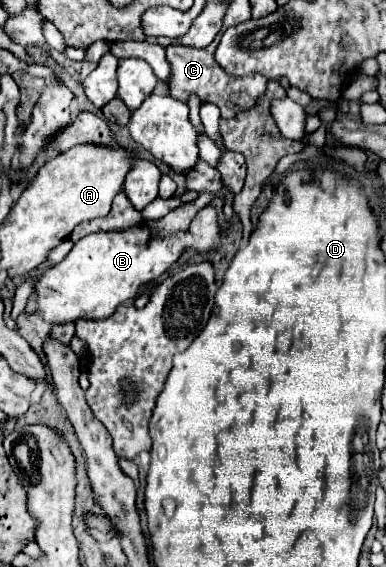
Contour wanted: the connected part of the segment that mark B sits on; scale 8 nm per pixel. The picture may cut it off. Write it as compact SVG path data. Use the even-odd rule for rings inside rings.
M212 205L198 211L188 231L168 235L164 239L154 237L144 225L126 231L92 233L80 239L72 251L56 265L46 269L34 285L34 297L26 303L26 315L38 313L50 325L62 325L78 319L106 319L118 305L130 301L138 291L154 283L184 251L192 245L200 251L218 245L218 217Z

